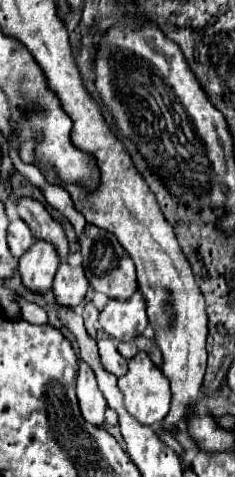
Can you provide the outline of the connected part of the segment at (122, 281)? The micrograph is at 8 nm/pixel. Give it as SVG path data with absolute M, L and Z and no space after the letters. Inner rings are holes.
M87 223L79 237L79 251L83 255L83 269L91 289L105 293L111 299L129 299L137 291L137 275L135 265L127 251L123 251L121 243L109 231Z

